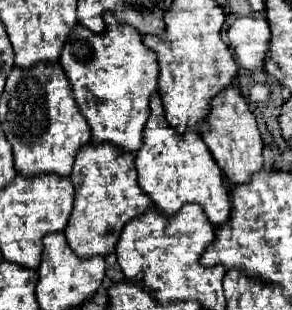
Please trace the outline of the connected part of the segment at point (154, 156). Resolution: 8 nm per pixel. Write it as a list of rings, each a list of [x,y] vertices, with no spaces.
[[[154,94],[150,100],[150,112],[152,114],[144,128],[144,144],[142,150],[136,154],[138,184],[144,194],[166,218],[176,214],[184,204],[196,202],[204,208],[204,214],[208,216],[212,226],[218,228],[228,224],[232,214],[230,190],[226,188],[222,170],[216,166],[212,154],[206,150],[200,134],[194,134],[194,130],[190,134],[178,134],[176,130],[170,130],[158,94]]]

